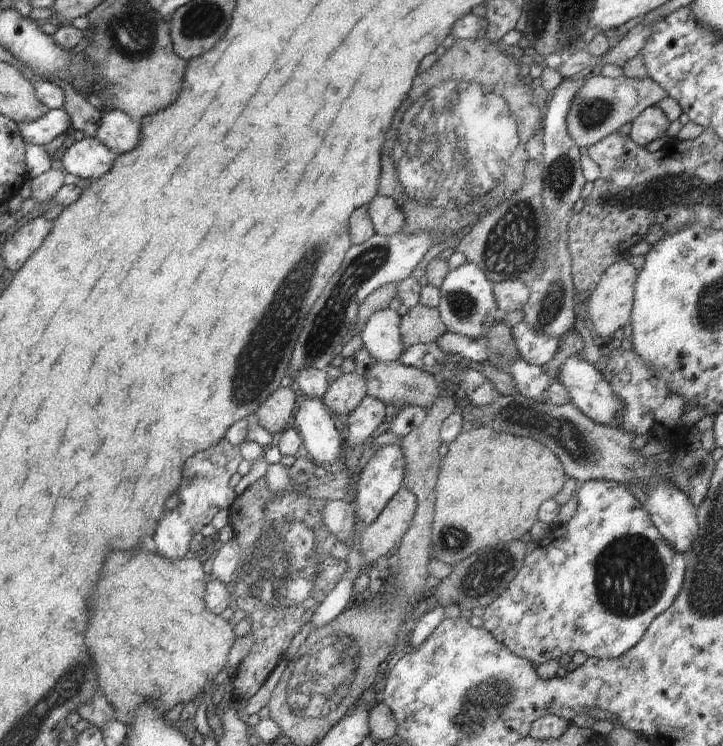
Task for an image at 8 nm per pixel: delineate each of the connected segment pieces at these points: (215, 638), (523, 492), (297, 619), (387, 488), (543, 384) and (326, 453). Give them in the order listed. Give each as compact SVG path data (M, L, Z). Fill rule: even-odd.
M112 552L104 564L98 588L94 592L92 598L92 608L94 608L94 616L88 622L88 632L84 634L86 644L90 648L90 654L95 664L95 671L97 672L98 689L100 693L108 699L108 702L114 707L115 716L118 721L124 723L126 726L131 725L135 719L135 713L140 706L151 703L155 709L160 713L172 710L176 704L188 704L198 699L203 698L204 686L213 681L219 676L222 670L226 668L228 662L228 652L232 648L232 644L237 638L234 634L234 626L230 625L228 620L225 620L220 615L215 615L210 612L204 602L204 591L207 580L210 577L204 573L203 557L198 555L188 555L184 559L170 560L164 557L160 558L158 554L144 554L144 552Z
M467 426L454 442L449 444L449 450L441 459L441 465L438 473L437 484L435 485L435 509L433 512L433 521L431 524L431 546L434 550L433 558L451 564L454 566L461 560L468 558L473 552L481 548L488 548L498 543L507 543L510 541L520 541L520 538L526 532L530 532L532 524L537 520L537 514L540 505L548 499L554 499L554 496L562 490L564 482L568 476L563 469L563 464L558 460L558 457L541 442L530 437L517 437L507 432L498 432L488 426Z
M262 477L254 482L252 486L249 486L242 494L239 494L235 502L232 503L231 507L229 508L229 524L235 532L234 540L238 542L241 548L238 573L240 574L240 578L246 582L246 586L250 588L250 594L248 594L248 590L240 592L240 584L238 584L238 586L236 586L236 590L234 590L232 594L234 594L234 600L236 600L236 602L244 602L244 604L238 604L238 608L242 608L242 610L244 610L245 618L248 620L249 624L251 624L251 632L255 638L255 642L251 647L251 651L239 664L239 667L237 668L237 674L233 678L234 689L232 701L233 703L237 701L240 702L238 705L239 709L237 710L237 716L238 712L240 712L240 707L243 707L247 700L252 698L254 694L260 690L260 687L267 681L267 679L272 676L272 672L276 670L278 663L285 658L285 652L288 650L288 646L292 638L294 638L294 636L300 632L300 628L302 628L302 626L306 626L306 624L310 622L311 618L316 612L316 608L319 608L326 596L328 596L328 594L334 590L336 582L338 582L340 578L344 576L344 572L346 572L346 568L348 568L345 561L337 561L331 555L331 548L336 544L337 540L336 537L326 528L326 524L323 523L322 511L325 504L326 500L314 499L308 495L294 491L284 491L283 493L276 494L268 488L265 477Z
M383 445L378 452L371 457L362 472L355 488L354 508L356 520L360 520L367 527L370 526L386 508L388 501L401 489L404 480L405 460L400 445Z
M518 353L511 364L509 373L514 379L516 392L539 403L549 402L547 390L550 386L551 378L541 366L531 365Z
M319 397L304 398L302 404L296 410L296 416L292 418L291 425L299 432L303 444L309 452L309 456L318 465L323 465L328 462L333 463L334 460L338 460L338 457L342 456L345 446L344 434L336 429L334 425L336 419Z

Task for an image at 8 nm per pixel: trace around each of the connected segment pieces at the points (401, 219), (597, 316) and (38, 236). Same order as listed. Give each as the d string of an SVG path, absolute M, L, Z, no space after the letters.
M376 195L367 207L375 234L393 235L404 230L407 221L394 199Z
M627 253L618 259L601 276L598 286L589 294L587 307L587 323L591 322L596 329L599 343L611 342L618 339L620 328L624 328L631 322L631 310L634 302L634 283L639 273L630 262Z
M41 217L21 226L17 232L8 237L2 245L1 257L5 268L18 270L33 255L46 236L50 234L55 219Z

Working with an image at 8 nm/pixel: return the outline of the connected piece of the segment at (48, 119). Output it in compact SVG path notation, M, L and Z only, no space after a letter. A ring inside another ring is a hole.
M64 108L49 110L44 116L27 123L20 123L20 136L26 143L46 145L56 136L65 133L71 125L70 117Z

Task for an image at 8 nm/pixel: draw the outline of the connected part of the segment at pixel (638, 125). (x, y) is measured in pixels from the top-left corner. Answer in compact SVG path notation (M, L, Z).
M658 105L648 107L633 120L629 137L645 147L656 138L666 137L670 123Z

